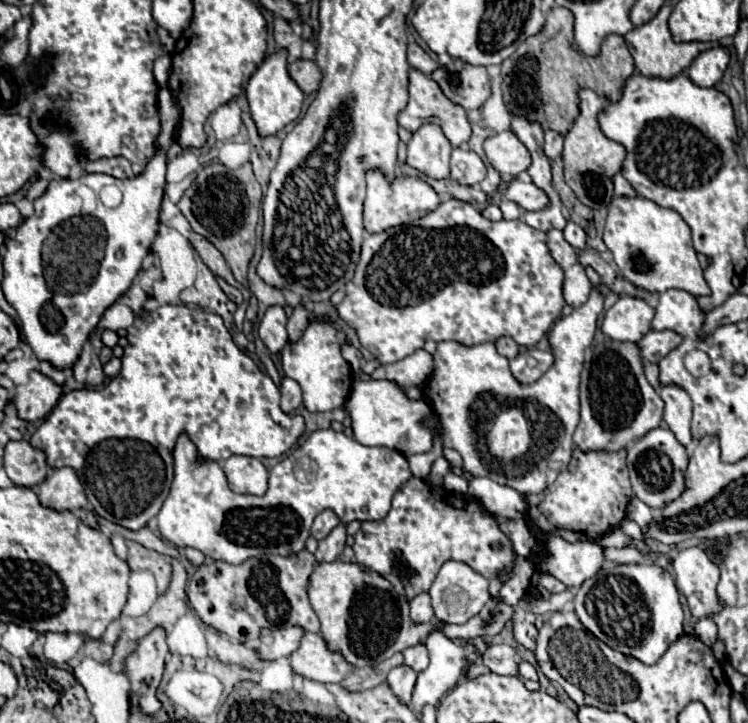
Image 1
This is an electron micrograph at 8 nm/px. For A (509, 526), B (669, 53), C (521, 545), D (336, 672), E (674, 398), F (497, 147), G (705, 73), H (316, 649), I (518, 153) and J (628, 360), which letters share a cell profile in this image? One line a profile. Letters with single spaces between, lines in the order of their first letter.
A C
B
D H
E
F I
G
J

